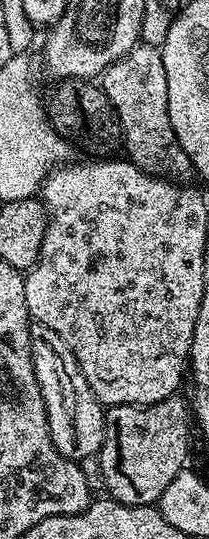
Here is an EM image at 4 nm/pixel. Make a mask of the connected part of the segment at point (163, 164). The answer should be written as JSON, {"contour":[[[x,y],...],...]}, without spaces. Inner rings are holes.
{"contour":[[[137,45],[131,47],[114,65],[104,70],[102,76],[104,92],[116,111],[120,122],[122,147],[127,158],[137,163],[144,171],[161,177],[184,181],[193,174],[190,157],[178,145],[174,137],[174,125],[170,125],[170,109],[166,97],[166,69],[162,65],[159,47]]]}

